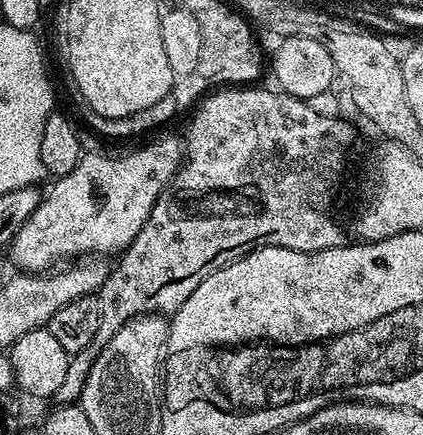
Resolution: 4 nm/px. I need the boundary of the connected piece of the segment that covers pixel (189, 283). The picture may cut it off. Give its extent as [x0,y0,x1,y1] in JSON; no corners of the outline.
[53,87,355,405]

